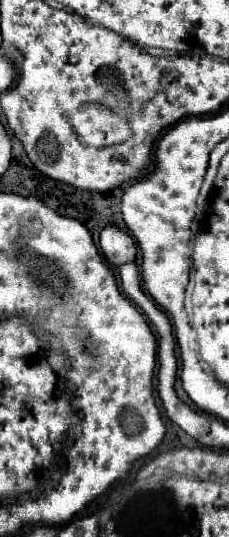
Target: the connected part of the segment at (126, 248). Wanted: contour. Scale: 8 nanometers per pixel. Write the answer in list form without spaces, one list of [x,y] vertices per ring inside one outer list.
[[[106,226],[102,230],[100,250],[102,250],[104,258],[116,268],[122,266],[124,262],[134,262],[134,258],[136,258],[134,240],[126,232],[122,232],[120,228],[114,228],[114,226]]]

